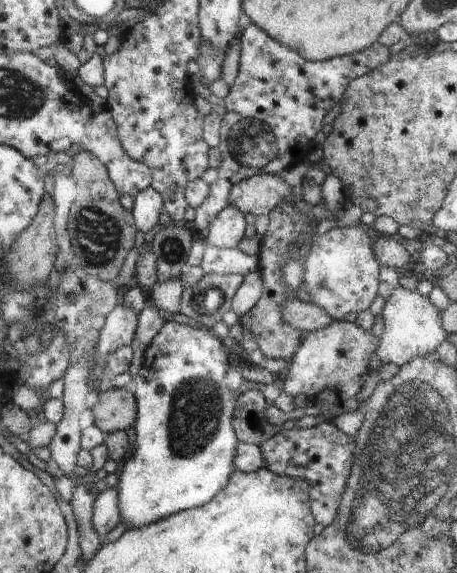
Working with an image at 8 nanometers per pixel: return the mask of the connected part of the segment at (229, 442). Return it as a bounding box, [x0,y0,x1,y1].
[118,319,240,528]

